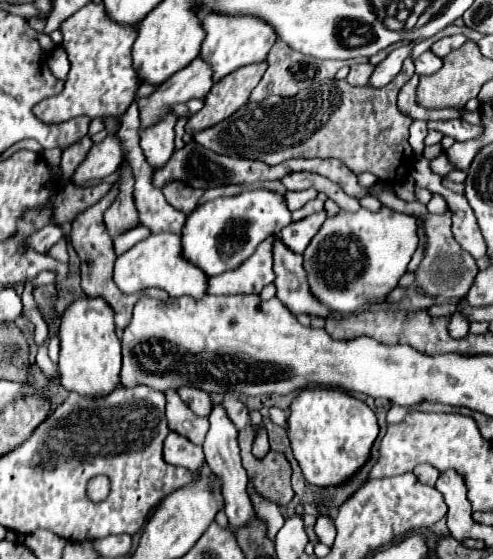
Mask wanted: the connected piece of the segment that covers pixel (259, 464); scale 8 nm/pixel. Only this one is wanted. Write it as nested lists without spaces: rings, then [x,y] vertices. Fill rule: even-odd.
[[[253,429],[239,431],[243,469],[247,471],[251,485],[261,497],[277,505],[287,505],[293,499],[289,461],[285,459],[283,453],[277,451],[269,451],[263,459],[255,459],[251,455],[251,445],[253,445]]]

